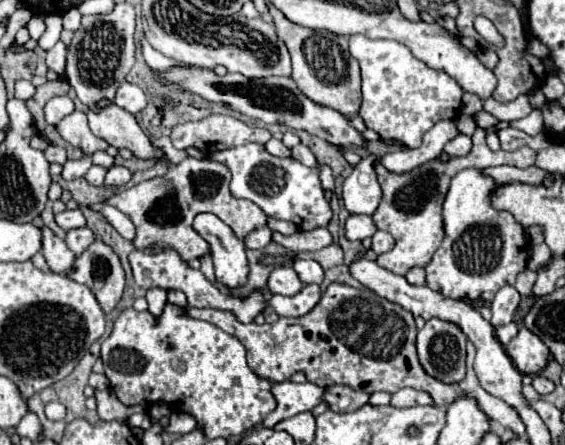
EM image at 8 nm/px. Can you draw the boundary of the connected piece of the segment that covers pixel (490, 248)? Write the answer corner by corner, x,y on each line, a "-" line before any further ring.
476,168
462,170
452,178
442,204
444,240
424,268
426,284
432,290
448,298
492,302
500,286
512,286
516,276
526,268
526,256
522,256
528,248
524,228
516,224
510,212
500,212
490,206
490,194
496,188
496,182
488,180
488,176
480,176

